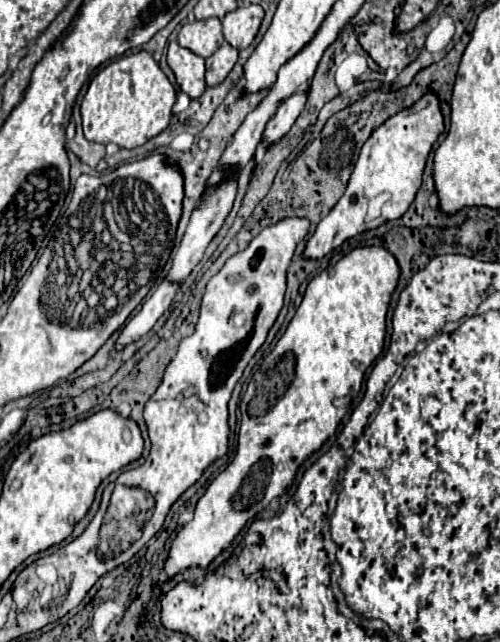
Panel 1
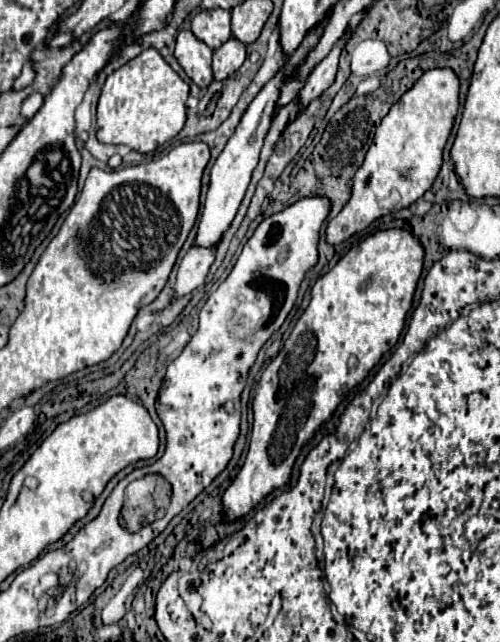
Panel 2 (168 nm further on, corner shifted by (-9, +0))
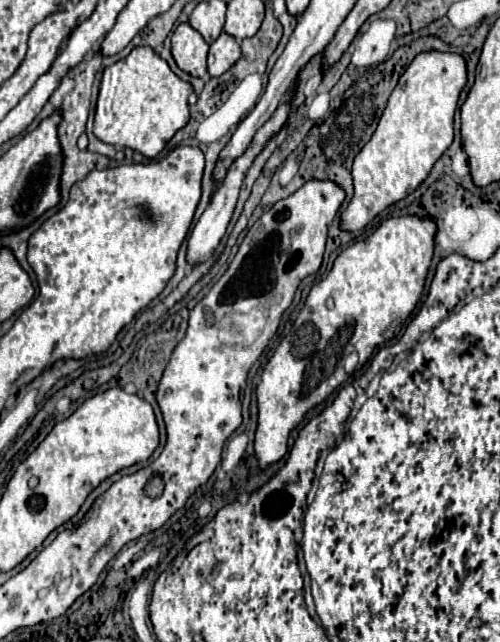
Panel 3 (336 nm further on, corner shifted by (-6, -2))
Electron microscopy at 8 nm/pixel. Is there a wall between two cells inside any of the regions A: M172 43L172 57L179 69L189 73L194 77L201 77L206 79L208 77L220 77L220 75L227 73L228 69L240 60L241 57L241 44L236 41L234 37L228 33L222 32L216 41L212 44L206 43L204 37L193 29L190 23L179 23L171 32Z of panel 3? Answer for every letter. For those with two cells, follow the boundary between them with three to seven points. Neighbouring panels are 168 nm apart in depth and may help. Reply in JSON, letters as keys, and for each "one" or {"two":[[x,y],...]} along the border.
{"A":{"two":[[209,44],[206,55],[206,70],[209,76]]}}

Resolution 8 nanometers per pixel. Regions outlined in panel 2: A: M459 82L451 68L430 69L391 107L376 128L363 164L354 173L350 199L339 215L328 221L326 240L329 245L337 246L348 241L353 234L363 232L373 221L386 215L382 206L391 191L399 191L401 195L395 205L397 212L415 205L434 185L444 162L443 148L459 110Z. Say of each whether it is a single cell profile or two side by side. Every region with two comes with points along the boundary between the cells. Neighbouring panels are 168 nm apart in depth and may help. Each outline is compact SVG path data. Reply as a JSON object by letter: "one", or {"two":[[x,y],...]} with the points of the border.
{"A":"one"}

